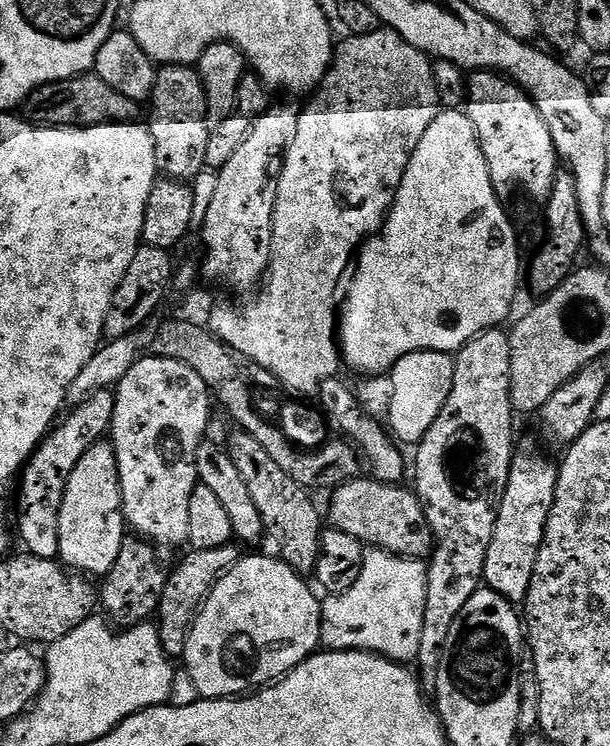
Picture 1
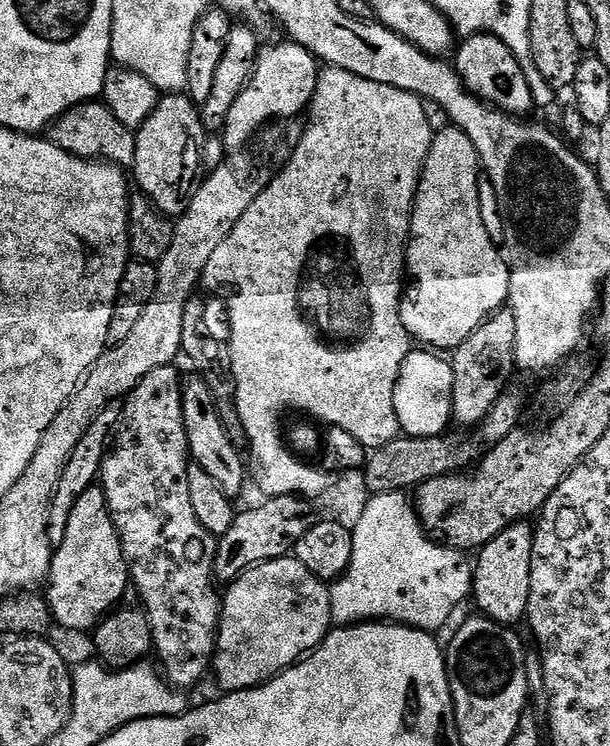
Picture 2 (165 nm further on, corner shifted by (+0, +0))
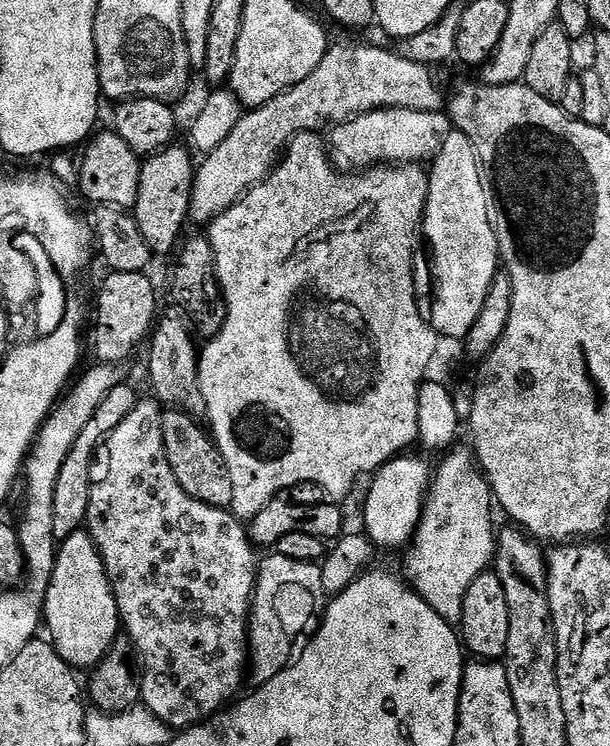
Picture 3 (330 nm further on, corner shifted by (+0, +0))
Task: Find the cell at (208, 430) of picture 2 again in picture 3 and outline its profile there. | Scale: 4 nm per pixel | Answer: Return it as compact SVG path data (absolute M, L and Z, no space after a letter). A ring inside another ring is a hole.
M172 306L168 313L157 319L151 333L148 348L148 376L152 379L155 399L168 408L181 408L191 416L200 418L206 413L200 385L198 344L193 329L179 307ZM193 340L193 341L192 341ZM152 344L152 345L151 345Z

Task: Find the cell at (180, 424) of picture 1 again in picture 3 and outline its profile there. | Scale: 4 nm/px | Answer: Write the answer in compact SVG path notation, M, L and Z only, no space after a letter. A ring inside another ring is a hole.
M155 398L137 399L134 410L130 410L130 414L126 414L126 418L122 418L122 422L118 422L116 429L108 435L106 441L108 469L105 470L101 480L99 477L93 483L86 530L91 534L92 540L95 541L102 554L102 562L106 566L106 574L112 583L114 598L118 602L123 631L132 640L135 655L143 668L140 680L143 707L149 708L162 722L166 722L169 728L183 730L191 728L193 724L202 724L206 720L211 720L237 695L235 692L239 690L244 676L246 680L246 665L250 660L246 637L248 617L252 611L252 593L256 591L258 555L256 556L257 549L253 545L247 527L239 518L232 515L229 509L215 508L209 504L198 502L194 498L190 498L186 494L186 490L182 490L182 486L178 486L178 478L174 478L174 470L166 458L166 442L162 438L164 414L165 409L159 400Z

